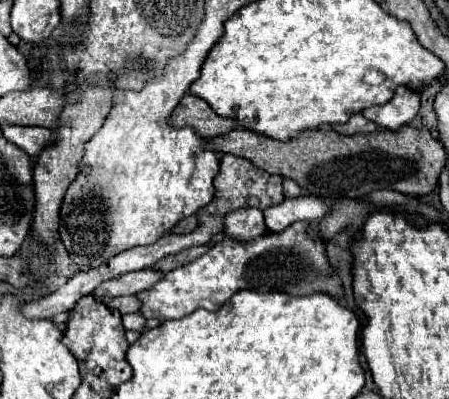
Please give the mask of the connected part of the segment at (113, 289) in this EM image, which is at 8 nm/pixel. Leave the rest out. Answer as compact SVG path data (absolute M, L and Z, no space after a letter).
M143 268L137 272L127 272L123 276L117 276L115 280L107 280L103 282L93 294L95 298L115 298L115 296L131 296L137 294L141 290L151 288L155 282L159 282L163 278L161 270L155 268Z

